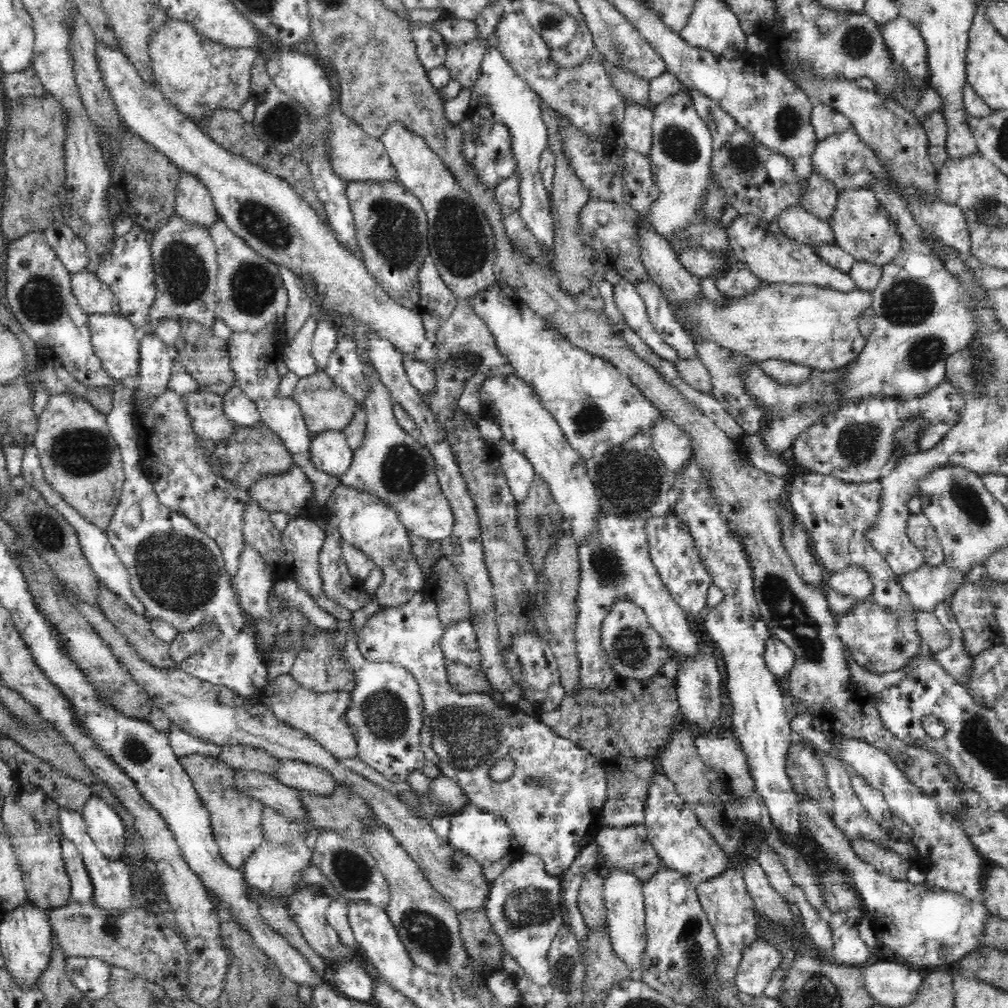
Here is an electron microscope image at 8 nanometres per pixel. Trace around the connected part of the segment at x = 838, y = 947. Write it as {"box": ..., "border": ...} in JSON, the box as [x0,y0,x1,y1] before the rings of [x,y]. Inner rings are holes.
{"box":[830,910,872,966],"border":[[[848,910],[832,913],[830,928],[833,936],[832,961],[838,965],[862,966],[868,958],[872,958],[872,949],[864,943],[858,934],[858,920],[854,922],[854,916],[860,916],[863,910]]]}

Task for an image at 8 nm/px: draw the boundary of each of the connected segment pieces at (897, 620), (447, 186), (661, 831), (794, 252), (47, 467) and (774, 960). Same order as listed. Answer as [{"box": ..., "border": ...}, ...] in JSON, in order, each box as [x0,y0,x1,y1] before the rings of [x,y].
[{"box":[836,601,921,674],"border":[[[874,601],[856,603],[850,612],[837,616],[836,632],[853,659],[874,674],[894,672],[908,665],[921,650],[921,636],[917,631],[917,617],[898,615]]]},{"box":[381,122,496,300],"border":[[[394,122],[386,128],[381,136],[381,141],[390,157],[390,165],[396,169],[397,182],[401,183],[408,191],[413,192],[422,203],[427,214],[429,254],[435,262],[436,268],[446,283],[446,286],[460,299],[468,300],[483,288],[496,283],[494,274],[494,260],[496,260],[496,245],[494,231],[482,210],[476,206],[470,195],[462,190],[456,177],[448,166],[428,146],[423,136],[410,132],[399,122]]]},{"box":[645,770,731,888],"border":[[[658,770],[651,778],[648,789],[648,798],[646,799],[645,821],[647,837],[653,848],[658,852],[658,857],[663,861],[664,867],[672,868],[675,872],[686,877],[688,883],[698,888],[700,884],[706,883],[718,876],[721,876],[728,869],[731,857],[728,857],[721,846],[716,844],[713,836],[699,823],[696,813],[685,804],[683,796],[676,792],[676,787],[662,770]]]},{"box":[725,214,857,292],"border":[[[739,214],[730,226],[725,227],[730,246],[734,256],[743,263],[762,281],[767,283],[788,283],[788,284],[815,284],[819,287],[831,288],[842,292],[850,292],[857,288],[854,279],[845,272],[830,266],[824,259],[818,256],[814,248],[788,238],[778,226],[776,221],[768,222],[753,214]]]},{"box":[33,393,125,531],"border":[[[70,393],[51,396],[45,410],[39,415],[38,430],[33,440],[38,451],[45,479],[62,495],[62,499],[82,514],[90,524],[106,531],[121,500],[125,472],[121,450],[107,426],[107,416],[88,401]]]},{"box":[735,936,782,995],"border":[[[758,936],[742,952],[742,960],[735,977],[735,984],[740,994],[762,995],[782,960],[779,949]]]}]

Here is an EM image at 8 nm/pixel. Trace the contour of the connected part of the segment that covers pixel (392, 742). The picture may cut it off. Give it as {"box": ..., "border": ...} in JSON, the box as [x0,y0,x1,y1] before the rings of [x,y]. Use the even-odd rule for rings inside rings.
{"box":[345,640,427,782],"border":[[[356,640],[346,644],[345,657],[353,668],[355,687],[346,720],[356,729],[358,758],[392,782],[405,782],[412,771],[422,771],[427,758],[421,749],[422,691],[414,675],[398,663],[370,661],[356,648]]]}

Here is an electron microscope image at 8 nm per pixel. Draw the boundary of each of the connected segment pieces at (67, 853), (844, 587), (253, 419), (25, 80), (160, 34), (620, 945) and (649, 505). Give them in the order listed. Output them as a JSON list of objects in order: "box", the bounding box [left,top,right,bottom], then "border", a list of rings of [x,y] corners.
[{"box":[62,837,94,903],"border":[[[66,837],[62,840],[62,853],[66,863],[66,873],[72,882],[72,894],[70,900],[75,903],[88,902],[94,895],[94,885],[90,874],[86,871],[82,854],[76,846]]]},{"box":[824,566,873,600],"border":[[[848,566],[826,576],[824,586],[846,596],[865,600],[873,591],[872,577],[859,566]]]},{"box":[223,385,260,427],"border":[[[237,385],[232,386],[223,398],[226,418],[234,420],[236,425],[252,427],[260,422],[258,407]]]},{"box":[2,65,47,98],"border":[[[33,65],[22,72],[2,73],[4,96],[17,98],[42,98],[47,92],[36,76]]]},{"box":[149,17,260,123],"border":[[[168,17],[161,31],[154,31],[149,40],[151,67],[155,74],[156,84],[164,96],[180,112],[191,118],[194,123],[211,115],[218,107],[239,111],[242,103],[251,96],[251,70],[256,56],[260,52],[257,48],[230,48],[220,43],[210,42],[198,35],[196,28],[188,22],[173,20]]]},{"box":[603,869,646,980],"border":[[[622,869],[610,870],[605,878],[603,897],[607,907],[607,924],[609,937],[614,947],[614,952],[621,958],[633,972],[633,978],[642,980],[642,962],[644,962],[644,950],[646,950],[646,926],[644,903],[644,882],[634,874]]]},{"box":[593,432,678,520],"border":[[[638,432],[626,444],[605,452],[597,461],[593,479],[597,496],[604,508],[614,515],[630,520],[676,516],[674,506],[678,504],[678,496],[672,492],[676,472],[670,472],[661,462],[647,432]]]}]

